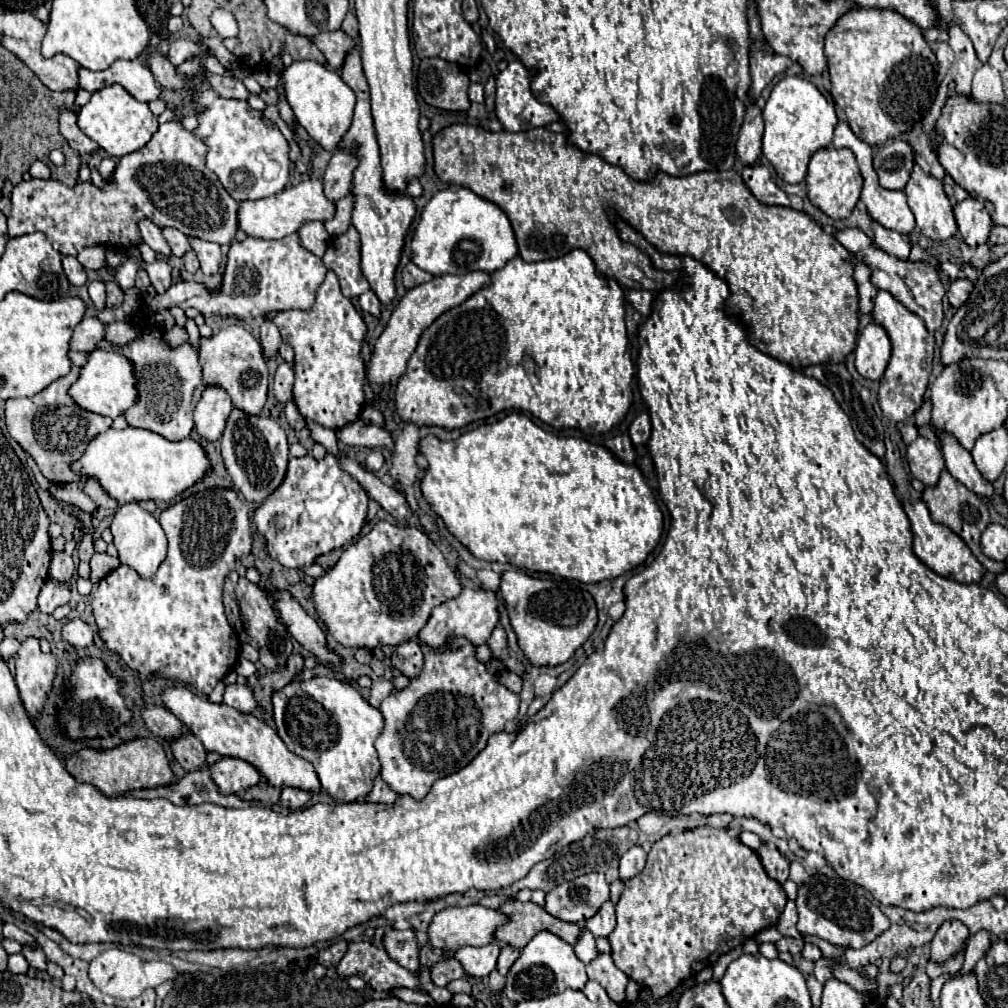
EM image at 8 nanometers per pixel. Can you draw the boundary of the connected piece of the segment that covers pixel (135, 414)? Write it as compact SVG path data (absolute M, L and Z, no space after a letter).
M146 327L144 337L140 341L132 341L128 347L118 349L104 339L104 343L100 343L100 349L118 351L134 363L136 387L140 387L140 399L138 399L136 407L132 407L132 411L126 411L128 425L154 431L168 441L182 441L194 429L192 413L194 413L194 407L204 389L202 371L200 371L198 355L188 343L184 343L178 349L168 349L160 341L160 335L162 333L158 329Z

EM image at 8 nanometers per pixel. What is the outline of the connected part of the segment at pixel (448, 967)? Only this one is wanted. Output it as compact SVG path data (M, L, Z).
M454 957L440 961L438 965L432 967L430 973L432 973L432 981L434 981L438 987L446 987L450 981L454 981L454 979L462 979L462 977L466 975L462 963L456 961Z

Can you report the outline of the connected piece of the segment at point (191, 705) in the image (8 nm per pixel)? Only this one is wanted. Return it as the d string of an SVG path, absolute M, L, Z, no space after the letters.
M186 687L164 689L160 693L160 701L192 731L194 737L202 741L206 751L214 751L224 757L238 757L252 763L268 779L268 783L276 787L304 787L306 791L316 791L320 787L312 763L292 753L278 737L278 733L262 719L240 713L224 703L212 703L206 697L200 697Z

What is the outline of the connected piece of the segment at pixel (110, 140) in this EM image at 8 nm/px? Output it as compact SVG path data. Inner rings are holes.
M108 85L92 93L92 99L78 111L78 127L108 155L124 157L142 149L152 139L152 135L158 131L158 117L150 111L146 103L136 101L124 87Z

